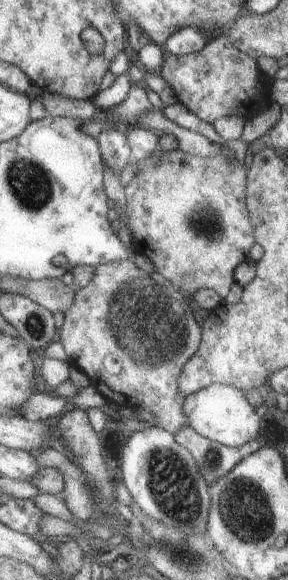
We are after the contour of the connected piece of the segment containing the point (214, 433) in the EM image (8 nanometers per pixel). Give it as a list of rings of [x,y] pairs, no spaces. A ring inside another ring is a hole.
[[[209,385],[203,391],[195,391],[195,395],[187,395],[183,399],[183,413],[187,415],[189,427],[203,439],[219,443],[223,447],[241,447],[257,437],[261,419],[255,409],[245,401],[241,389],[229,385]]]

